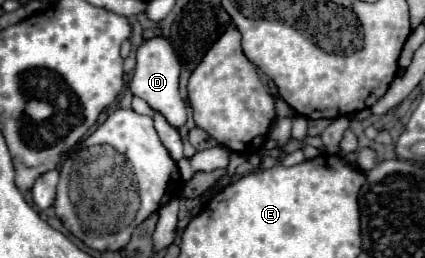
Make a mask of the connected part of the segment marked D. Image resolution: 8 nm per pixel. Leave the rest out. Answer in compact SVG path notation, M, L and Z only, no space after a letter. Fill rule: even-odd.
M154 37L150 41L146 41L136 55L136 69L130 81L130 91L144 99L150 109L154 109L156 113L164 115L166 121L172 127L182 127L186 123L186 105L180 97L179 77L181 72L181 62L173 49L171 43L162 39L162 37Z

